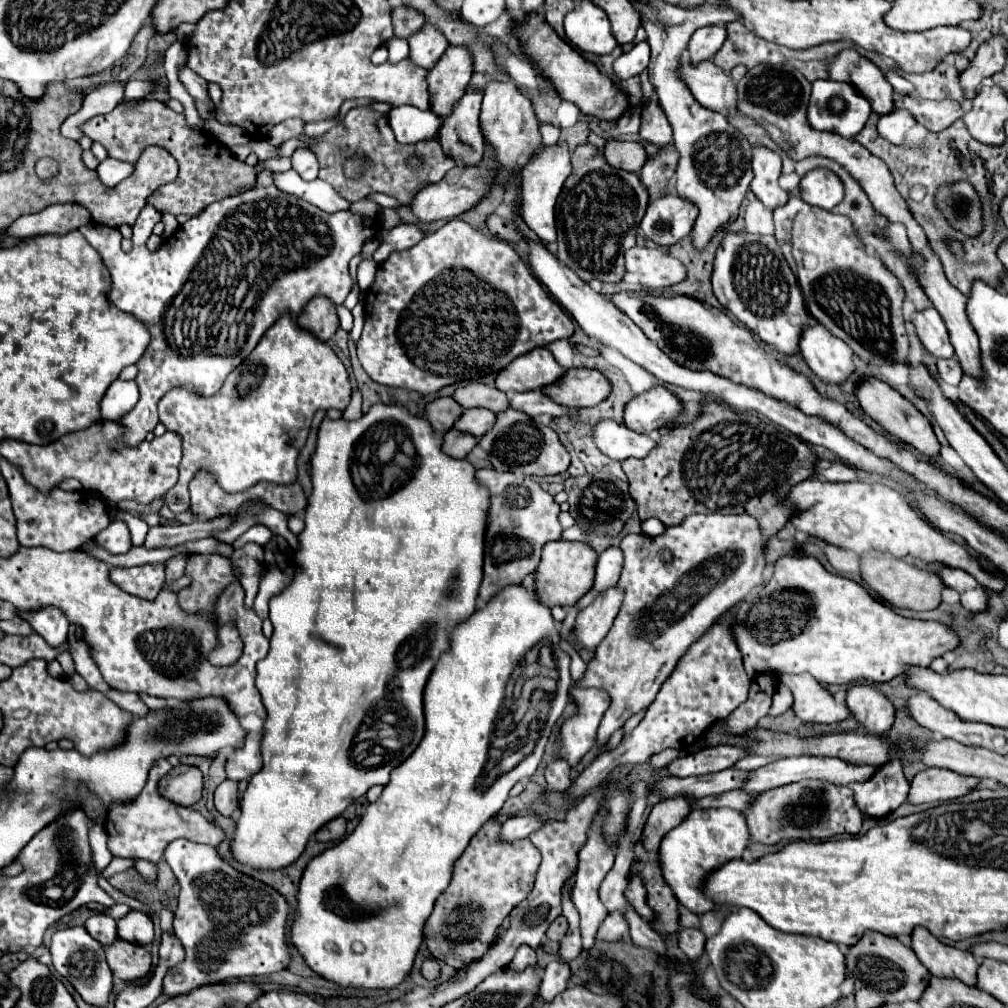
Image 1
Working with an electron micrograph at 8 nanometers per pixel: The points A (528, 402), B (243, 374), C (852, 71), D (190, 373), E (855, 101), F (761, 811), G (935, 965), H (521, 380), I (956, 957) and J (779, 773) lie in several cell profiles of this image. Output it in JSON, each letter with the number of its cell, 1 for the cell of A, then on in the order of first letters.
{"A":1,"B":2,"C":3,"D":4,"E":5,"F":6,"G":7,"H":8,"I":7,"J":9}

